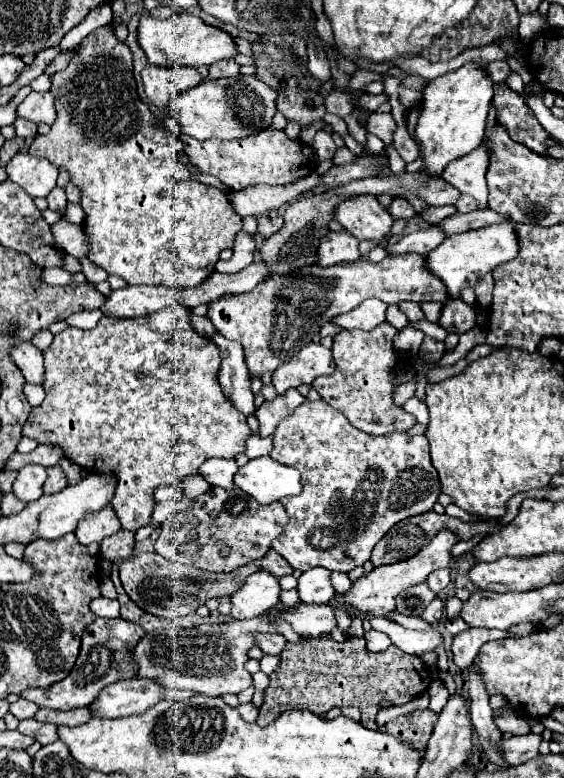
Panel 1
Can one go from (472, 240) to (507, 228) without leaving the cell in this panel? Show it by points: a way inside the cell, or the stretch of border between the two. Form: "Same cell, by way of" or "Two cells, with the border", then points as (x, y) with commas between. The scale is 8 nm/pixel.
Same cell, by way of (476, 242)

